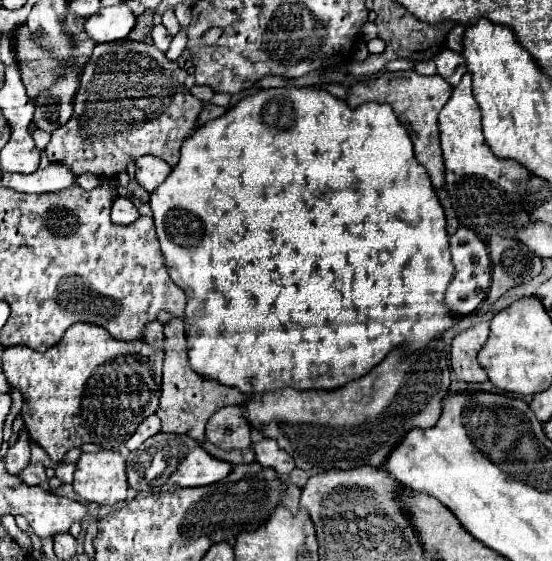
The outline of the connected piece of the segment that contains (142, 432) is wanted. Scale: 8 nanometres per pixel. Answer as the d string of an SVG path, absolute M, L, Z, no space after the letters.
M149 415L147 419L143 419L143 423L137 427L137 431L127 439L125 447L127 447L129 451L139 449L139 445L141 445L143 441L147 441L147 439L153 437L153 435L157 435L159 431L161 431L161 421L159 421L159 417L157 417L157 415Z

